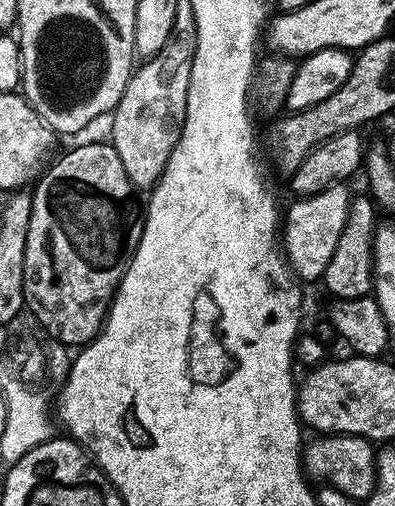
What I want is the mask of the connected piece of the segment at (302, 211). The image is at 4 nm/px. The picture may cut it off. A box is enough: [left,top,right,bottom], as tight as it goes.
[280,185,352,280]

